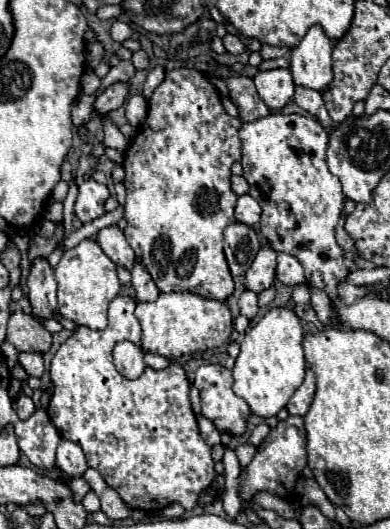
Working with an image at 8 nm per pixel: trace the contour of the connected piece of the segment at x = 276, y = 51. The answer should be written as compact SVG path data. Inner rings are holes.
M265 44L259 54L261 54L263 60L271 60L271 58L281 58L281 56L285 56L287 52L289 52L287 48L277 48L277 46L267 46L267 44Z

